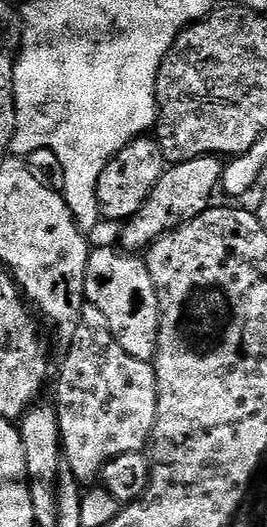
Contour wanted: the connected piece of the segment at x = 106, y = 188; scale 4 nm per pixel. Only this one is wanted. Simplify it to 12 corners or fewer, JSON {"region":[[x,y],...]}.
{"region":[[146,135],[97,180],[97,211],[124,223],[147,203],[167,162]]}

